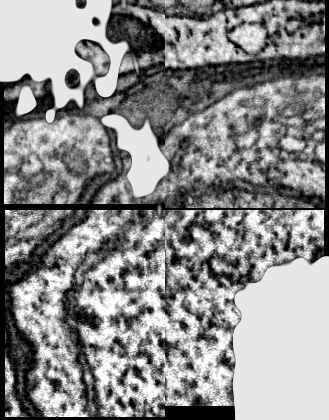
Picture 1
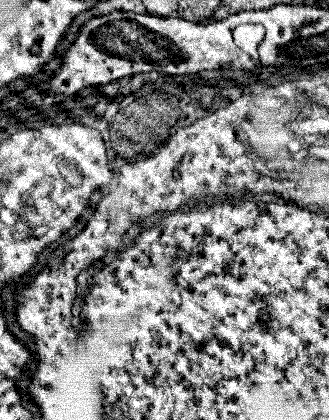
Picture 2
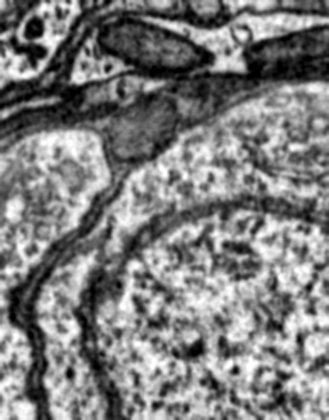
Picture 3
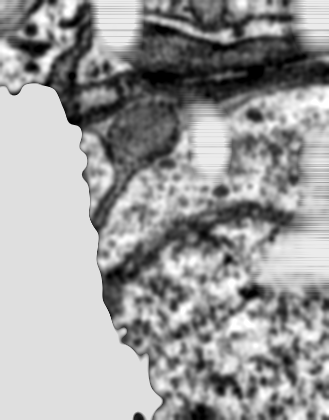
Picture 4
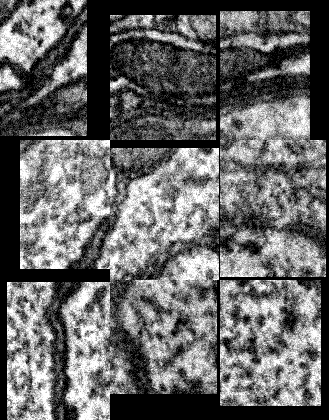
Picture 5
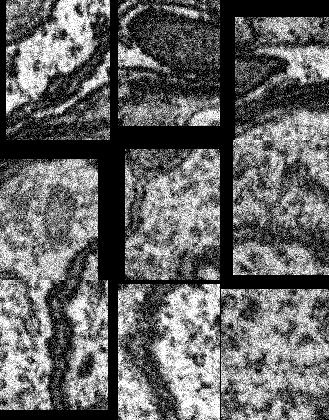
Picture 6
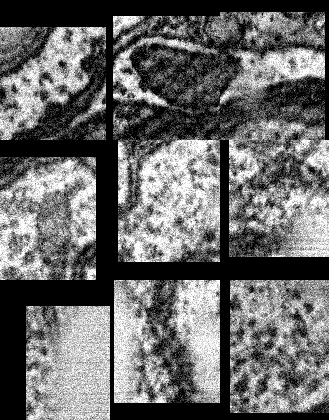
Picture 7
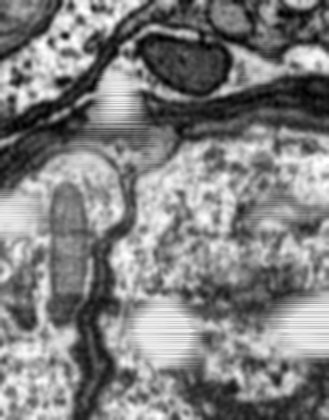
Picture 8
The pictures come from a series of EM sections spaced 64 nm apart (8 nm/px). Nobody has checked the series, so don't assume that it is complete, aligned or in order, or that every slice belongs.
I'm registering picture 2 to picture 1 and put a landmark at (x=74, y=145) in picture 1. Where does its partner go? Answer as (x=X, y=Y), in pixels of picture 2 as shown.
(x=70, y=152)

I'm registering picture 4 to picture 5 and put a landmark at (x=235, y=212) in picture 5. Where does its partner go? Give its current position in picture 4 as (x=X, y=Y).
(x=238, y=216)

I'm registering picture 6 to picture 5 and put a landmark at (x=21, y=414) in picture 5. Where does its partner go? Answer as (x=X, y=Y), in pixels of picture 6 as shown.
(x=12, y=401)

